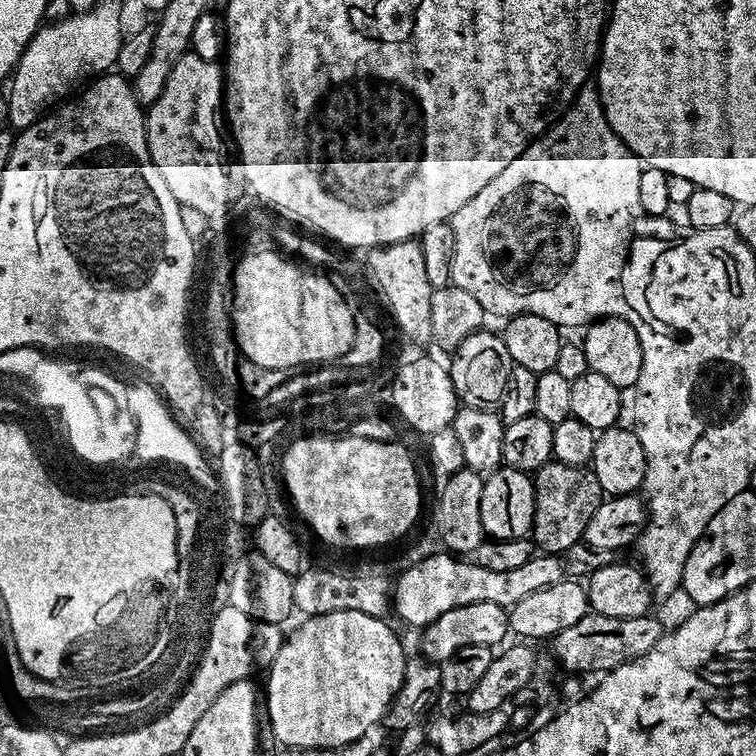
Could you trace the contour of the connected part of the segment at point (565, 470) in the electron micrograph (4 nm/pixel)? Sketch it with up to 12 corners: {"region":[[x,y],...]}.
{"region":[[552,460],[534,474],[537,549],[581,543],[606,493],[591,467]]}

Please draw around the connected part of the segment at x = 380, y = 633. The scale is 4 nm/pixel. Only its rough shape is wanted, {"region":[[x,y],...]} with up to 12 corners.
{"region":[[309,616],[268,672],[284,748],[376,728],[406,651],[387,619]]}

